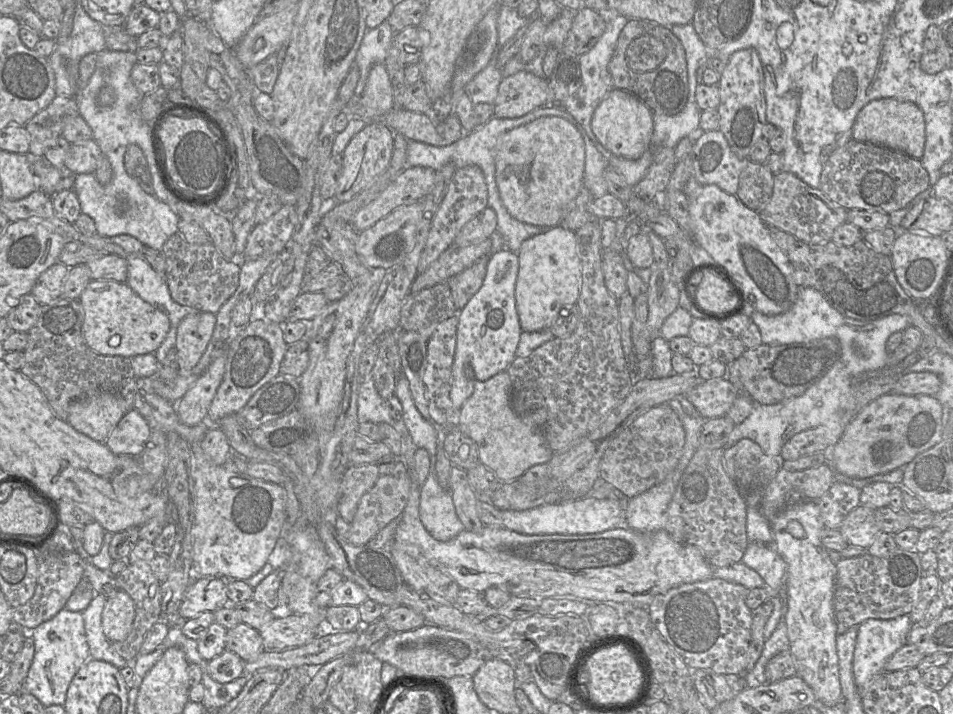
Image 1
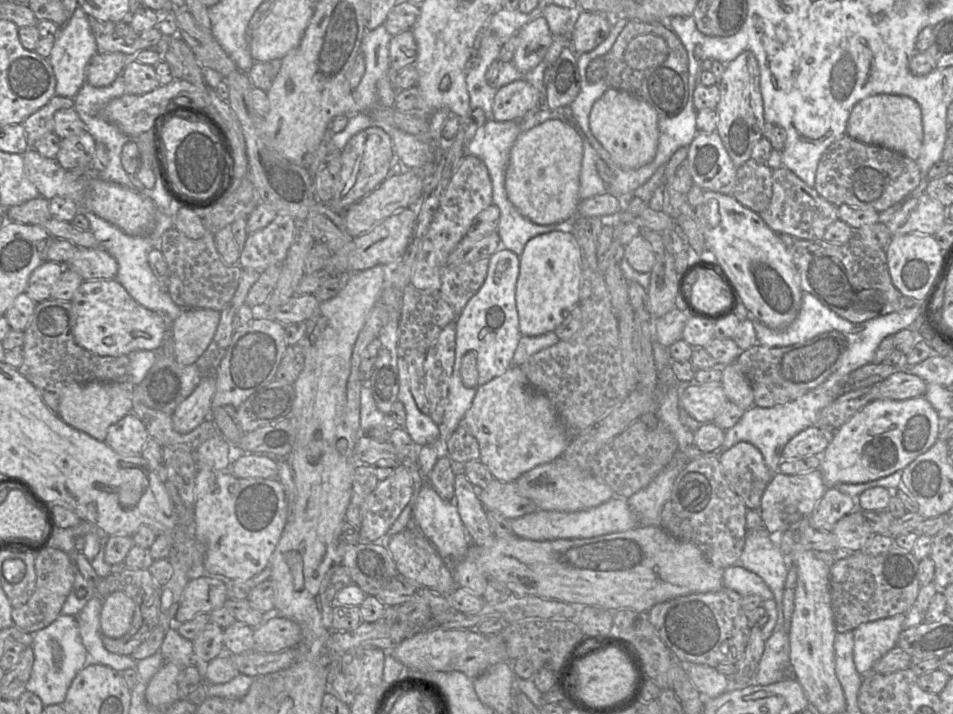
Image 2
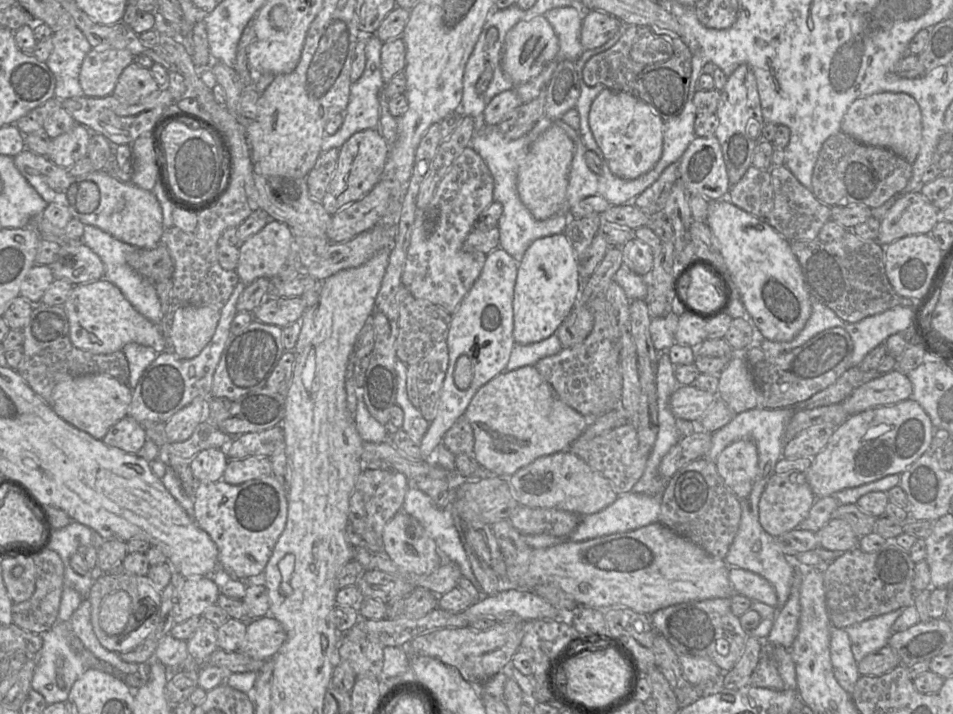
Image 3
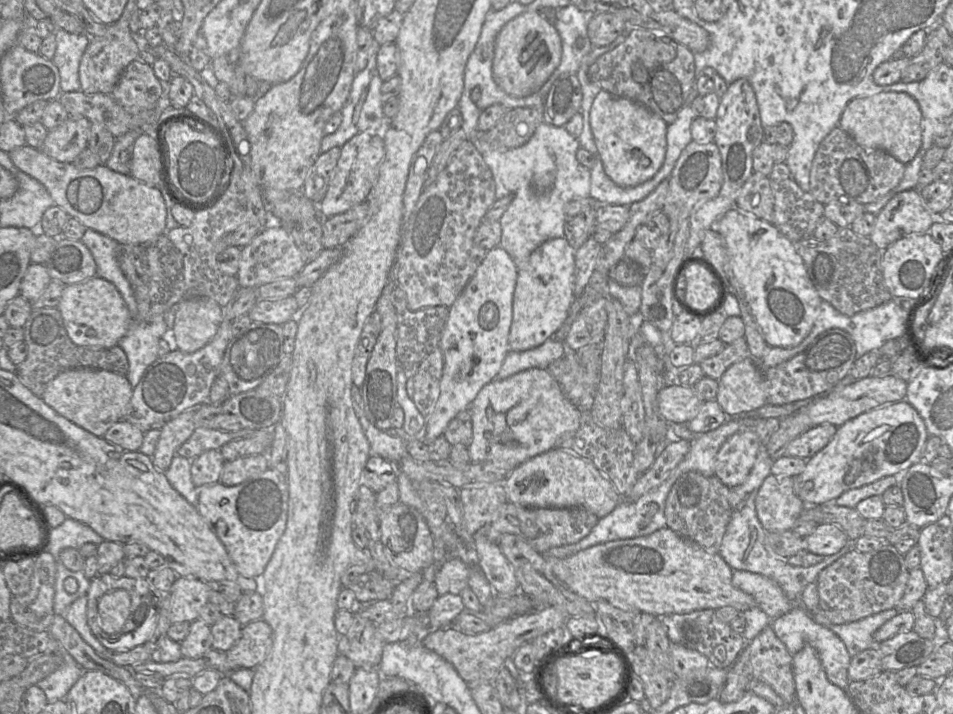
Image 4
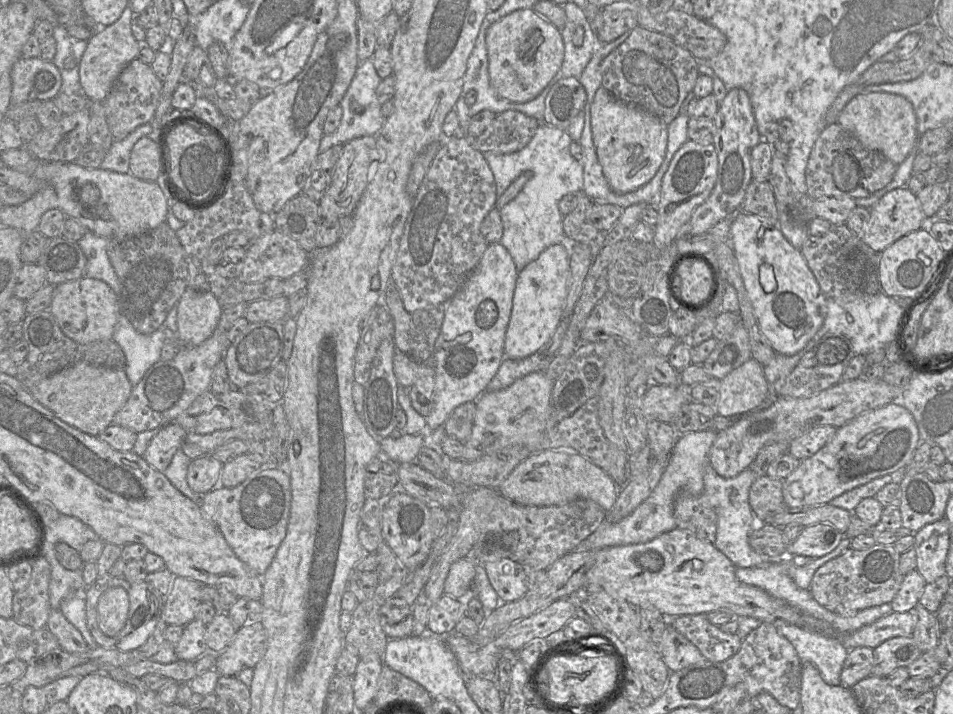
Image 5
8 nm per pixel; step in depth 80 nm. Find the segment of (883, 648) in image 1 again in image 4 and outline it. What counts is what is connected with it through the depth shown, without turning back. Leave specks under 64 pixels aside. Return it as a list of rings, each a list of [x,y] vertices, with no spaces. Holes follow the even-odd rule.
[[[820,608],[810,615],[818,624],[833,631],[844,642],[849,655],[853,657],[866,649],[878,649],[880,643],[874,640],[875,632],[898,613],[900,611],[895,608],[888,609],[846,624],[832,624]]]

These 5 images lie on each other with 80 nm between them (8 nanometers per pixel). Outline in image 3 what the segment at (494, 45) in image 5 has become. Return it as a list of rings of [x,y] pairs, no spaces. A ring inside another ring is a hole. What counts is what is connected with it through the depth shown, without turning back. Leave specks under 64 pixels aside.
[[[539,15],[529,21],[519,21],[508,31],[502,47],[501,66],[517,86],[539,75],[558,51],[559,39],[554,29],[544,15]]]

